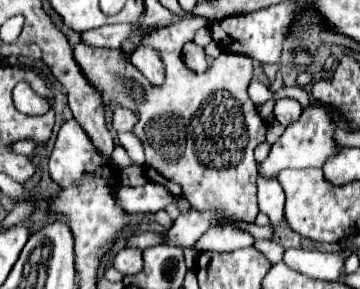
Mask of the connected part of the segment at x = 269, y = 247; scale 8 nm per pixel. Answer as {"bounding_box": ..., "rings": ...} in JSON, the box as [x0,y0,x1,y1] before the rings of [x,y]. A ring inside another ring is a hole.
{"bounding_box":[255,240,283,265],"rings":[[[257,240],[255,242],[255,248],[259,252],[265,254],[267,260],[271,260],[271,264],[274,265],[275,262],[281,260],[281,254],[283,254],[283,246],[279,246],[277,242],[267,242],[267,240]]]}

